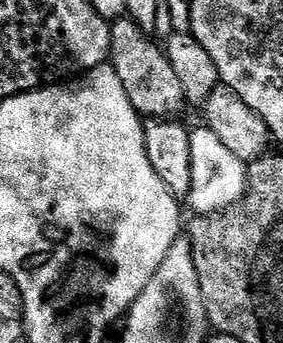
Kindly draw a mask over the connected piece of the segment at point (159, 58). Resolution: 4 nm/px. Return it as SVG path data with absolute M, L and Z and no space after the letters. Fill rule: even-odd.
M121 18L112 25L111 31L111 63L119 74L119 82L123 82L123 90L127 90L127 98L131 98L131 106L135 106L138 116L142 118L159 118L165 112L177 110L185 101L184 90L175 76L175 70L166 53L156 48L148 40L143 29L130 18Z

